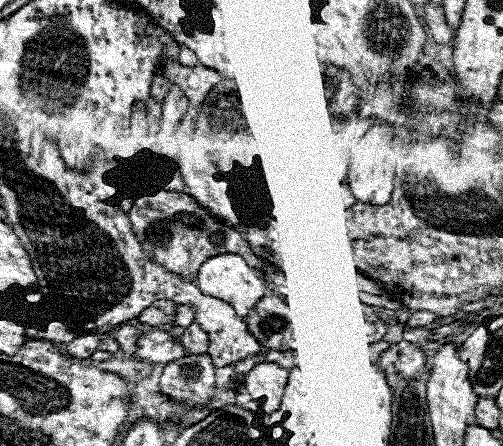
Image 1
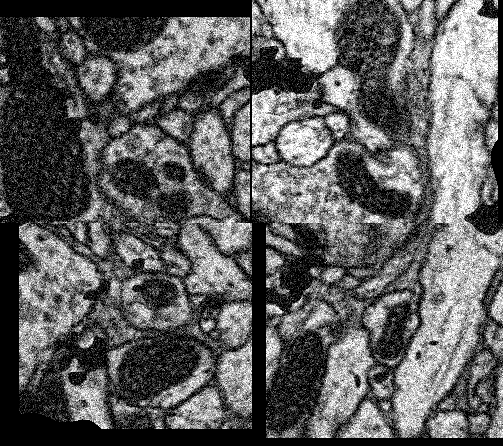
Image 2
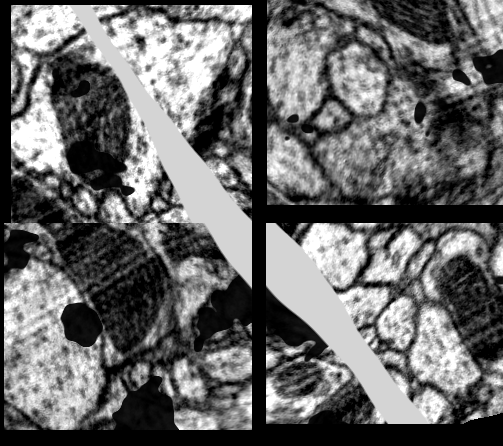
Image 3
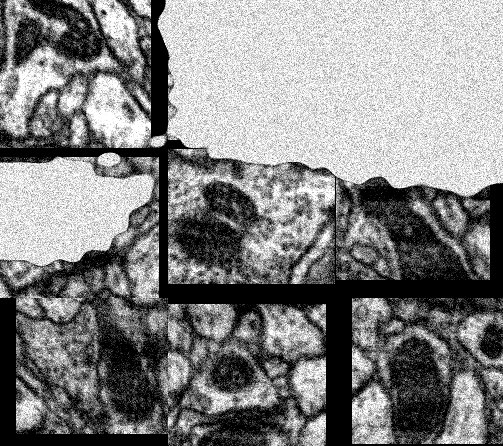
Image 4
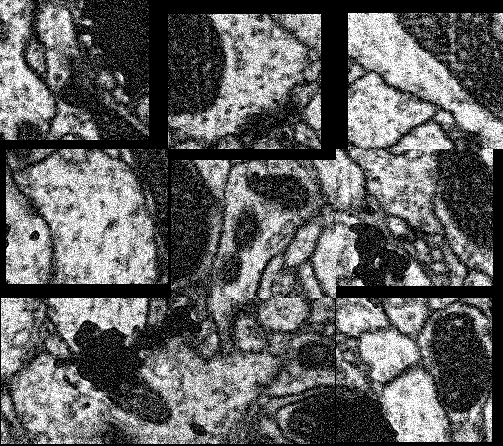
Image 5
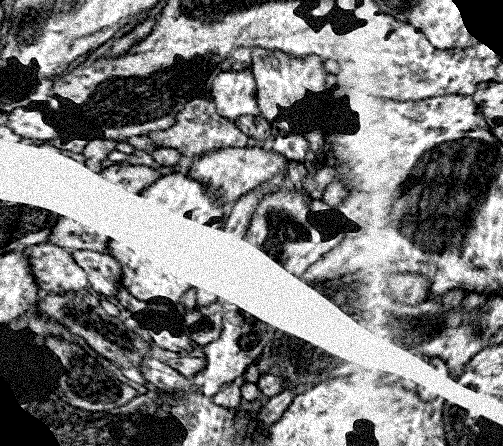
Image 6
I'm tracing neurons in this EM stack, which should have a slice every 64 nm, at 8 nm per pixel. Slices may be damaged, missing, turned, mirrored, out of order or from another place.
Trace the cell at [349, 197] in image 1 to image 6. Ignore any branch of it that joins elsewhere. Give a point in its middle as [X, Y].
[257, 127]

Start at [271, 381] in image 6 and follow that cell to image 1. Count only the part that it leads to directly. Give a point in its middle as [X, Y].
[83, 347]

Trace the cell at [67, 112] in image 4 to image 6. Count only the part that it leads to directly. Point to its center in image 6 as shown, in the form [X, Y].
[238, 221]

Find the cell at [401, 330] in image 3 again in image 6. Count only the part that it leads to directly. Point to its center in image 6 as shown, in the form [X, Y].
[55, 269]

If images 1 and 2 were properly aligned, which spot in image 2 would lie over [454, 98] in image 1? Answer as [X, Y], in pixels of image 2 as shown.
[433, 102]

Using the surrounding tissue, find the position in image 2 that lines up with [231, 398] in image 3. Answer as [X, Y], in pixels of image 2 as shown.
[125, 280]

